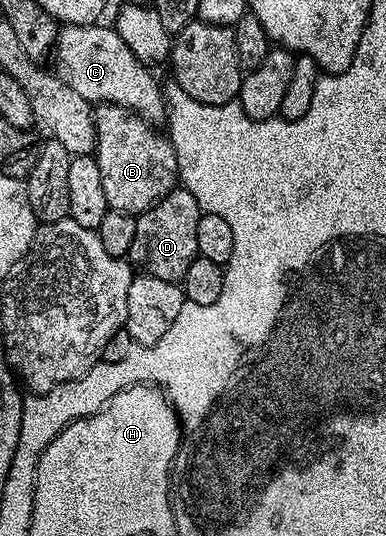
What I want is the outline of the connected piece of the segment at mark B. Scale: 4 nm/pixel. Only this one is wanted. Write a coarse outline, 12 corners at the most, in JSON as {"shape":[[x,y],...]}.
{"shape":[[100,104],[94,157],[108,209],[138,216],[177,189],[171,141]]}

